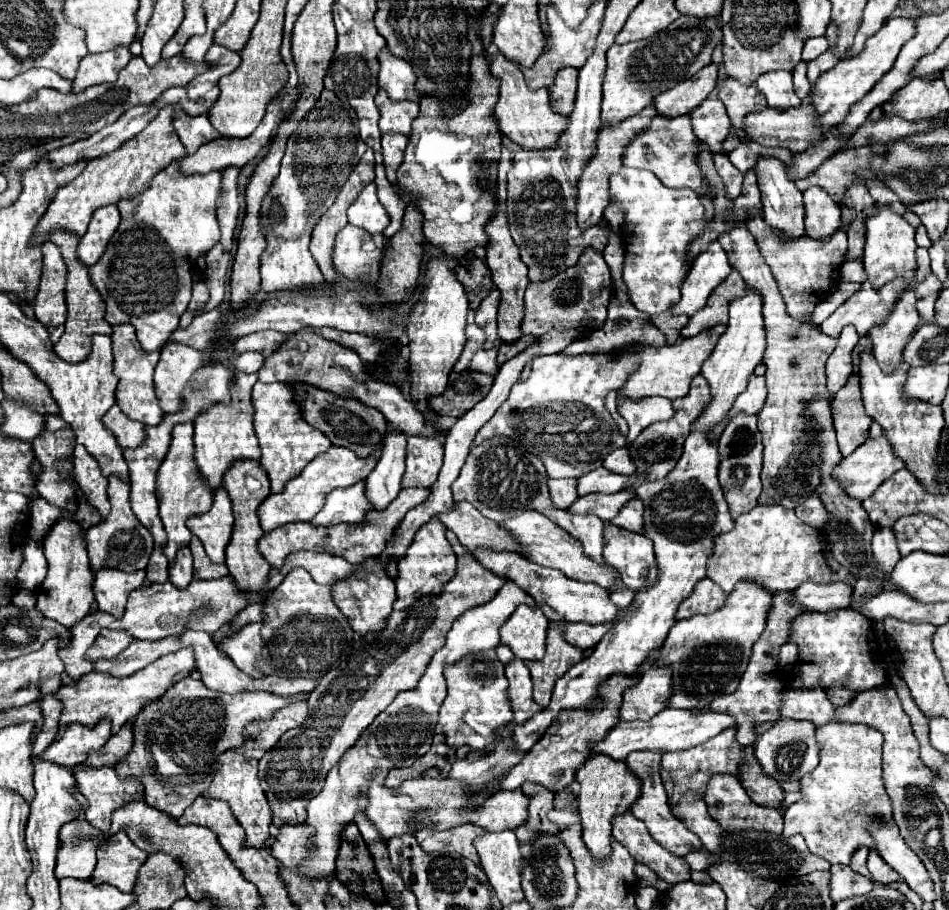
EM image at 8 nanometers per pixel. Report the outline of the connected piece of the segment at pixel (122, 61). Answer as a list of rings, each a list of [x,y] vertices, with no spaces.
[[[116,47],[108,53],[86,55],[80,61],[76,79],[72,81],[72,93],[80,93],[92,85],[114,83],[118,79],[118,73],[128,65],[130,59],[132,55],[126,47]]]

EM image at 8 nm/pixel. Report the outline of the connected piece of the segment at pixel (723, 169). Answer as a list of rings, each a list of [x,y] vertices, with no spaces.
[[[714,155],[714,165],[724,183],[724,193],[728,199],[736,199],[742,189],[742,173],[728,161],[726,155]]]

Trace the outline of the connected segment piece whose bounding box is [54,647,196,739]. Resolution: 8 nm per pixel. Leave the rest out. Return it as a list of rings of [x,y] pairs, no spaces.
[[[188,647],[188,649],[180,649],[176,653],[164,655],[162,659],[154,661],[152,665],[148,665],[148,667],[144,667],[144,669],[136,671],[134,675],[128,675],[128,677],[112,677],[112,675],[106,675],[106,673],[92,671],[92,673],[84,675],[80,681],[74,683],[66,673],[62,673],[62,687],[58,689],[58,693],[54,693],[62,701],[62,705],[64,705],[62,715],[60,715],[60,731],[58,731],[56,739],[72,723],[80,723],[84,727],[94,727],[102,719],[110,721],[112,735],[116,735],[120,731],[120,727],[128,719],[132,719],[134,715],[138,715],[138,711],[146,703],[162,697],[174,685],[174,677],[176,675],[194,673],[194,667],[196,667],[194,653]]]

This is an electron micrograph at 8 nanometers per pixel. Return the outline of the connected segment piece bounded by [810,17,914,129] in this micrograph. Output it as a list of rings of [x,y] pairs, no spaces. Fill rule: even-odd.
[[[888,19],[884,23],[884,27],[872,35],[866,43],[862,53],[842,59],[834,69],[826,71],[820,75],[820,79],[816,81],[814,89],[812,89],[812,105],[816,109],[818,115],[818,127],[822,129],[832,129],[834,125],[842,123],[848,115],[850,105],[854,105],[856,101],[860,101],[878,81],[884,73],[888,73],[902,49],[902,45],[914,37],[914,21],[912,19]]]

